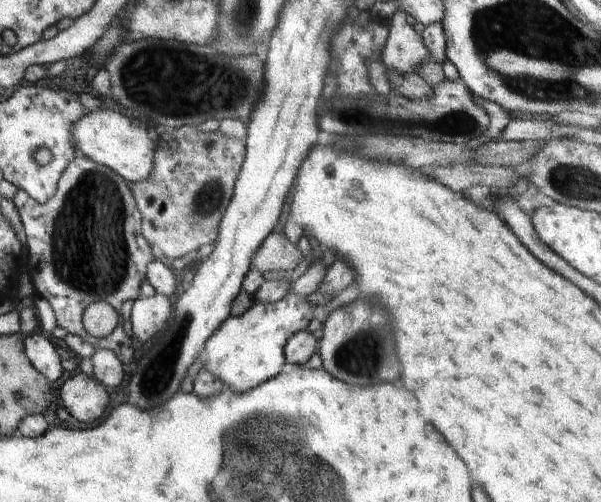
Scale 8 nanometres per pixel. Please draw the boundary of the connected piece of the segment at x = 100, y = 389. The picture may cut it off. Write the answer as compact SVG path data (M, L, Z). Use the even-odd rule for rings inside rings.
M76 375L64 383L59 395L70 415L85 423L99 421L111 405L111 393L96 375Z

